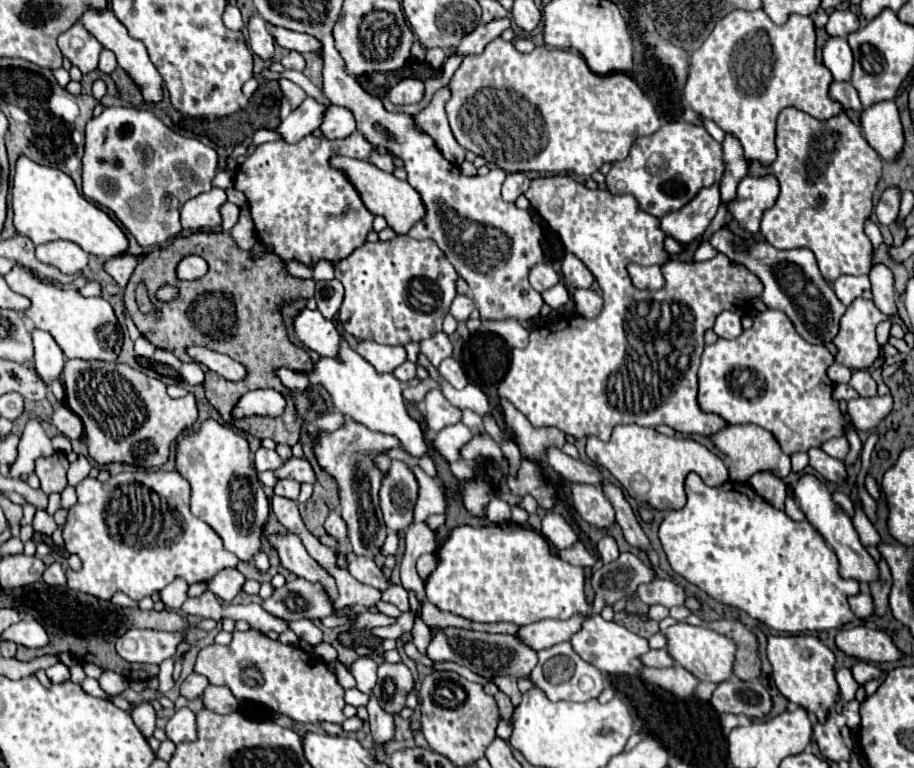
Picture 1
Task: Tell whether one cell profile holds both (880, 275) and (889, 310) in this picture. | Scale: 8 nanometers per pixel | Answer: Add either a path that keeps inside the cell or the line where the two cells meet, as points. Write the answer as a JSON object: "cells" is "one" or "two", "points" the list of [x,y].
{"cells":"one","points":[[884,303]]}

